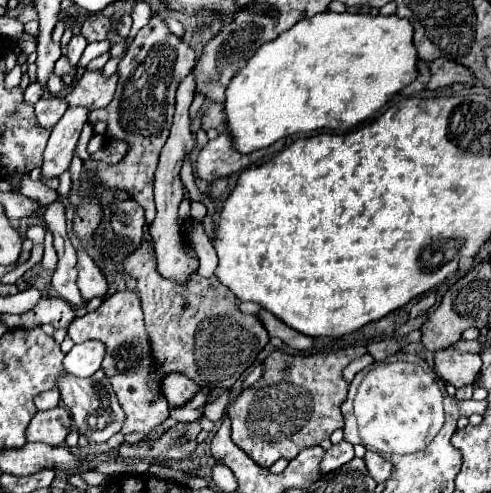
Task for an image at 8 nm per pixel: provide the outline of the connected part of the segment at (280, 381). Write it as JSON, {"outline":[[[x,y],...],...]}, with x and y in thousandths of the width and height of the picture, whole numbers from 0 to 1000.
{"outline":[[[711,702],[686,714],[654,714],[654,718],[585,718],[572,710],[560,710],[540,734],[540,759],[527,775],[499,787],[491,803],[462,828],[470,848],[470,892],[527,945],[548,949],[568,929],[597,933],[613,913],[650,905],[654,892],[670,888],[686,868],[699,868],[699,844],[695,844],[695,819],[707,811],[707,787],[711,779],[699,767],[699,746],[739,722],[747,710],[743,702]]]}

